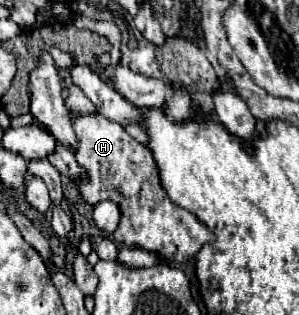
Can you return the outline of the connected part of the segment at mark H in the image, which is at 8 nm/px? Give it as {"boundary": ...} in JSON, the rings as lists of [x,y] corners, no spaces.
{"boundary":[[[102,114],[72,116],[72,122],[78,136],[74,154],[88,172],[88,184],[78,184],[78,190],[92,206],[102,200],[112,200],[120,206],[122,220],[114,232],[116,244],[154,250],[166,262],[182,264],[194,258],[204,244],[214,242],[214,234],[192,212],[170,200],[160,184],[152,152],[144,144],[136,142],[120,124],[110,122]]]}

